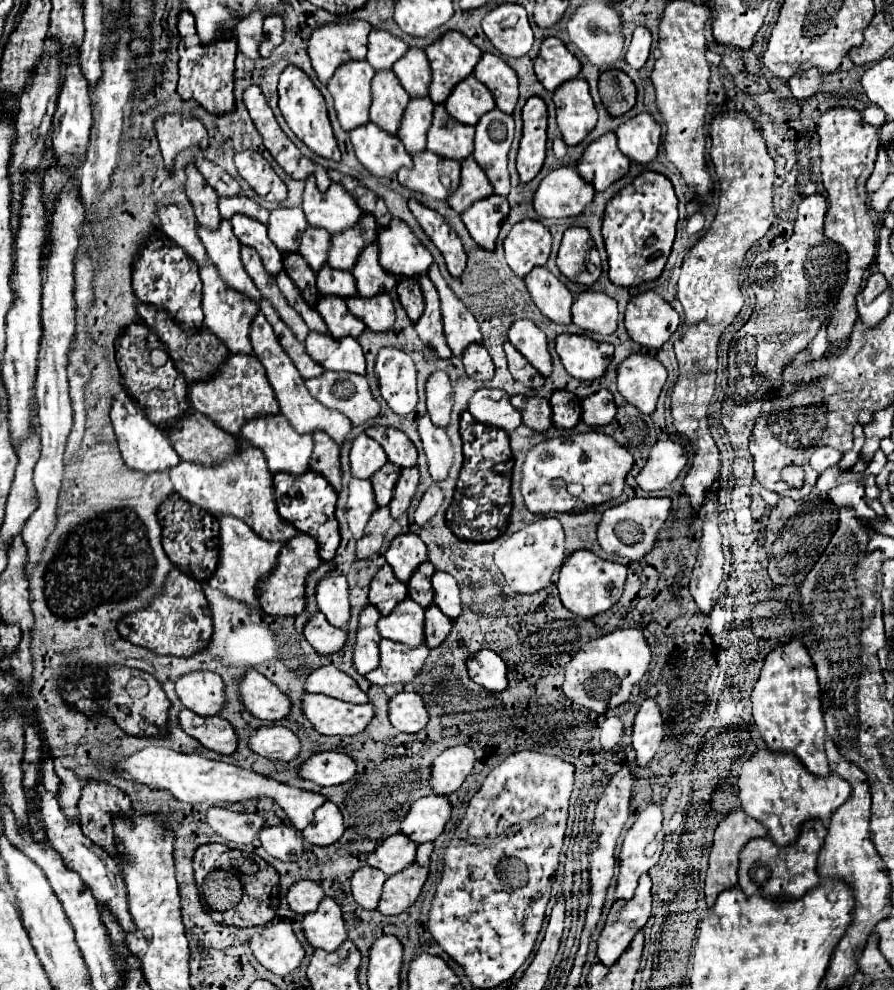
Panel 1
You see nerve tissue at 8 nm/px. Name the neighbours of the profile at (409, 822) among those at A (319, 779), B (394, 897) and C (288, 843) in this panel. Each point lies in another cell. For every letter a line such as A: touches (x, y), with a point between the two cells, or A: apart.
A: apart
B: touches (425, 842)
C: apart

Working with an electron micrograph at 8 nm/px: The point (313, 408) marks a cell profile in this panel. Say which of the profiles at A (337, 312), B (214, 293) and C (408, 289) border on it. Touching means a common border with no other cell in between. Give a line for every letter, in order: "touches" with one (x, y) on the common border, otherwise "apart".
A: apart
B: touches (249, 331)
C: apart

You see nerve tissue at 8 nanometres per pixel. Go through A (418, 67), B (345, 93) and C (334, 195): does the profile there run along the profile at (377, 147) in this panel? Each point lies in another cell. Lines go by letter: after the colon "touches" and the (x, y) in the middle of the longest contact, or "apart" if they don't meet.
A: apart
B: touches (359, 126)
C: apart

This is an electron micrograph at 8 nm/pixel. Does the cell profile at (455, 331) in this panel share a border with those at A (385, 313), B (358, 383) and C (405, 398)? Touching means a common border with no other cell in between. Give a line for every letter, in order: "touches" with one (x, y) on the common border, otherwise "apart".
A: apart
B: apart
C: apart

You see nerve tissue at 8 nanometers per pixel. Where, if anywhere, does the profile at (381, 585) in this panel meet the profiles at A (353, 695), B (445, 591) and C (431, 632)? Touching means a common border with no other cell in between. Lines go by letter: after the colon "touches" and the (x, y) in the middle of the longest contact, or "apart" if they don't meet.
A: apart
B: apart
C: apart

